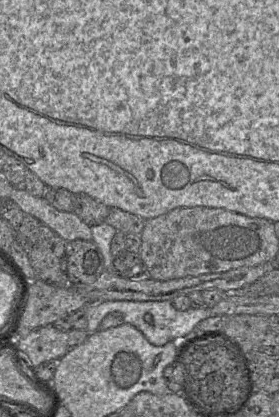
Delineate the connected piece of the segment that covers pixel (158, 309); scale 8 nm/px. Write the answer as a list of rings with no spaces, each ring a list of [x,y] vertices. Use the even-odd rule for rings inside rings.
[[[103,301],[86,306],[86,330],[88,333],[99,330],[99,325],[103,318],[112,312],[121,313],[125,323],[136,327],[155,346],[162,346],[170,341],[180,341],[189,336],[202,320],[212,317],[211,308],[207,306],[200,308],[190,307],[185,311],[180,311],[173,306],[172,301]]]

